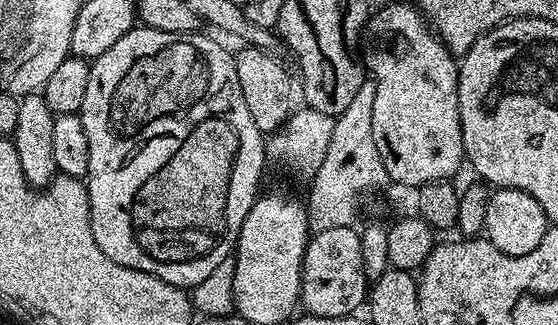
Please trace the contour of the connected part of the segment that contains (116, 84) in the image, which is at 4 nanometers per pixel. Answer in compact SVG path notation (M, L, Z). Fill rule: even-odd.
M142 26L132 28L129 34L125 34L125 38L117 38L117 42L113 42L105 54L90 61L89 87L85 89L81 113L85 138L89 138L89 170L85 183L91 203L91 229L93 238L97 238L97 246L101 246L101 250L109 254L113 262L141 270L145 274L153 274L184 290L194 289L195 285L205 282L205 278L209 278L209 274L213 274L213 270L217 270L217 266L221 266L221 262L232 255L241 226L260 195L263 156L265 160L265 136L257 130L257 126L253 126L253 118L249 118L245 97L241 95L241 82L237 82L234 55L201 33L196 30L189 34L169 34Z

